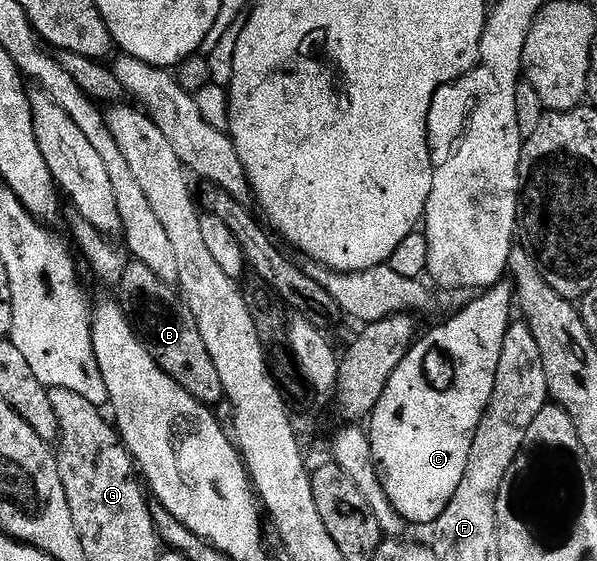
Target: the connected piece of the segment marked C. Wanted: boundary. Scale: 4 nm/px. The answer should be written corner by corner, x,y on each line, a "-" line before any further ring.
501,282
492,285
483,294
477,296
480,297
470,301
457,316
452,316
445,324
430,329
425,336
423,333
413,343
406,358
402,358
398,370
394,370
394,374
390,374
390,382
386,382
386,390
382,390
382,398
378,398
378,406
372,411
370,417
372,428
367,429
368,441
372,447
372,457
376,463
378,478
382,482
382,490
386,490
394,510
398,510
398,514
402,514
402,518
412,526
416,526
416,524
430,526
440,517
442,510
446,510
446,506
450,506
450,498
454,498
454,490
458,490
458,482
462,482
462,474
466,474
466,462
470,462
470,446
474,446
474,434
478,430
478,422
482,422
482,414
490,402
490,394
494,394
494,374
498,374
498,358
502,354
502,342
506,338
509,324
514,320
514,289
511,283

